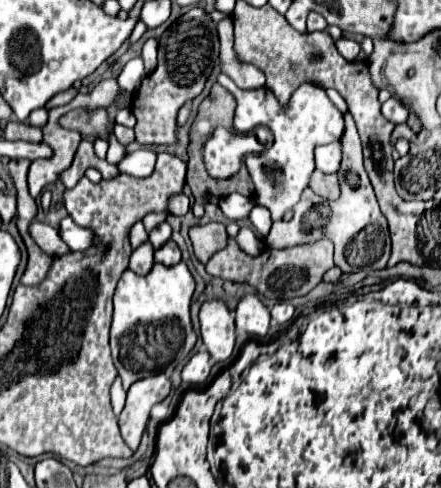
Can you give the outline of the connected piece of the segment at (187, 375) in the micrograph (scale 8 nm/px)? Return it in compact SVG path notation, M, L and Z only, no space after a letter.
M197 352L189 362L187 366L183 368L181 372L181 378L185 384L191 384L191 386L203 386L209 378L209 372L211 372L211 360L209 360L209 354L207 352Z

